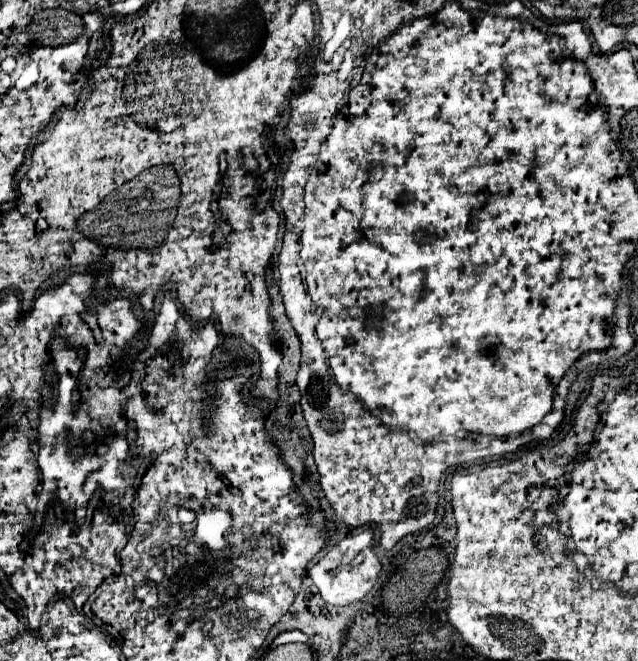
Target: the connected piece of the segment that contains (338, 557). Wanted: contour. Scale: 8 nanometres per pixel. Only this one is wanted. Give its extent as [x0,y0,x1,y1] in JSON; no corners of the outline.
[312,528,382,606]

